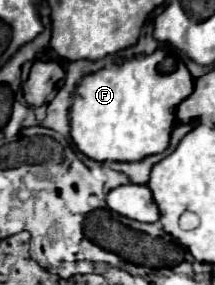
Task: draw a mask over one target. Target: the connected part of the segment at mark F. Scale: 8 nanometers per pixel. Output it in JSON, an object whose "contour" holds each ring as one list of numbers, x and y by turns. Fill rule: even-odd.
{"contour":[[156,49,152,55,137,55,131,59,125,60,121,65,114,64,110,67,105,67,92,73,92,75,86,75,80,85,76,87,76,95,74,95,74,103,70,108,70,135,76,143,76,147,88,155,90,159,94,161,122,161,122,163,130,163,130,161,140,161,148,155,154,155,154,153,162,153,168,143,170,143,170,133,174,129,174,121,176,121,176,107,194,91,194,79,190,75,190,71,186,69,184,61,180,59,180,55,176,51,170,51,170,49]]}

